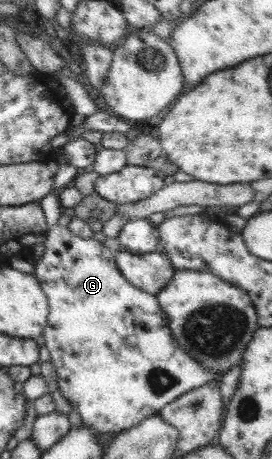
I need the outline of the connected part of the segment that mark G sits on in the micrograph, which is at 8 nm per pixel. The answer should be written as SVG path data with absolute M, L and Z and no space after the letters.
M51 192L39 200L42 211L44 212L47 222L48 232L45 244L45 253L34 265L34 275L41 284L43 292L46 294L49 312L47 317L47 324L43 327L44 345L50 352L50 361L54 364L55 371L58 374L58 390L71 404L71 409L77 411L82 418L83 426L88 429L94 429L96 433L105 435L107 437L116 435L122 430L130 429L136 426L142 419L158 415L160 410L183 393L188 393L191 389L202 387L209 381L220 381L222 375L217 375L216 372L211 372L205 368L199 361L196 361L191 355L188 355L183 347L180 347L171 336L170 331L166 329L166 317L163 309L157 301L157 297L151 293L146 293L142 289L135 288L117 268L115 260L116 252L110 251L106 248L103 242L95 238L84 239L79 235L74 235L67 227L58 226L58 218L61 217L64 208L62 207L58 194Z

